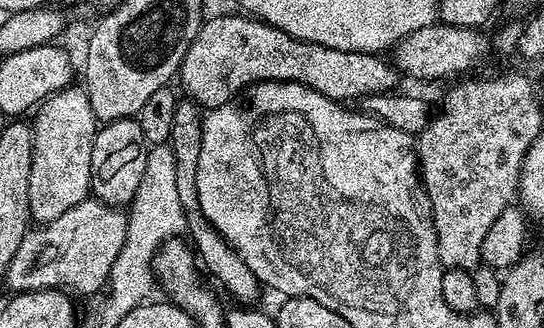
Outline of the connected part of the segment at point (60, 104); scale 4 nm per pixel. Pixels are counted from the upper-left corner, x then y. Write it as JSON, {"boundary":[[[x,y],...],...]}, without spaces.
{"boundary":[[[78,84],[56,92],[37,107],[32,118],[32,176],[28,176],[30,216],[35,223],[51,222],[56,216],[64,216],[68,208],[76,208],[76,204],[90,194],[92,144],[99,125],[85,89]]]}

